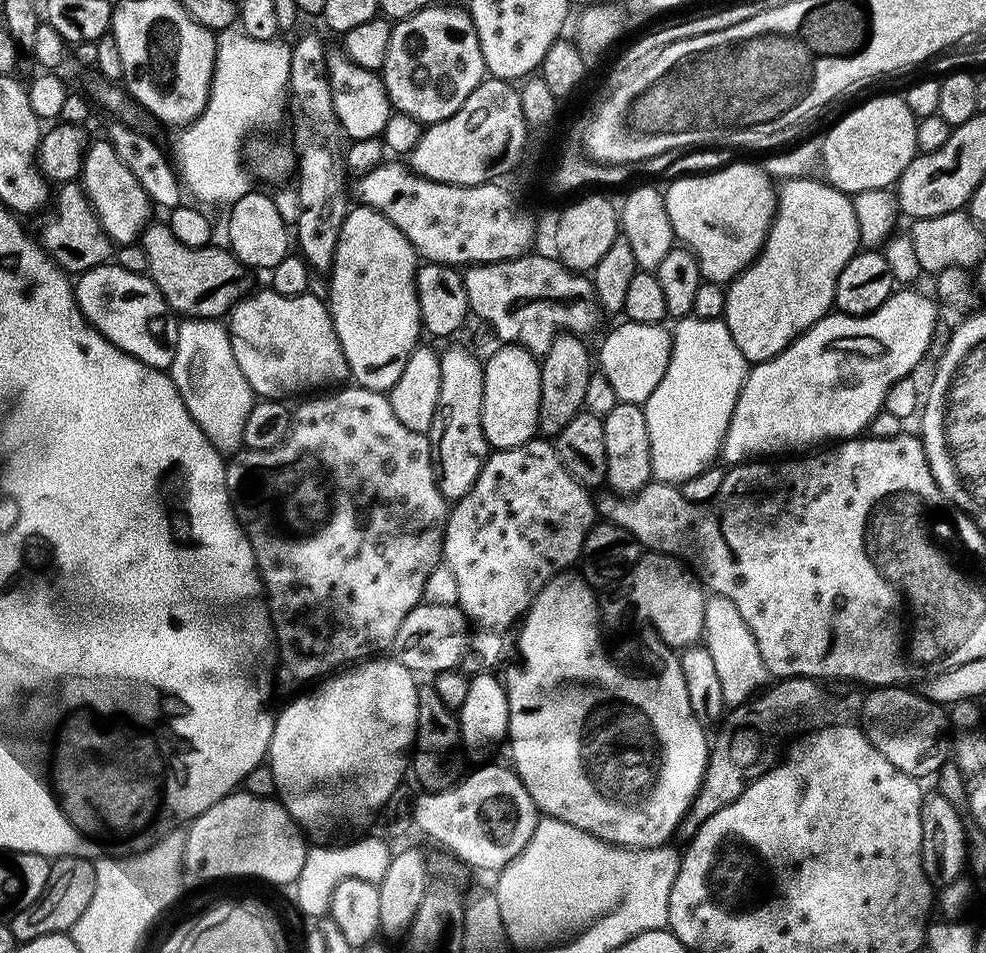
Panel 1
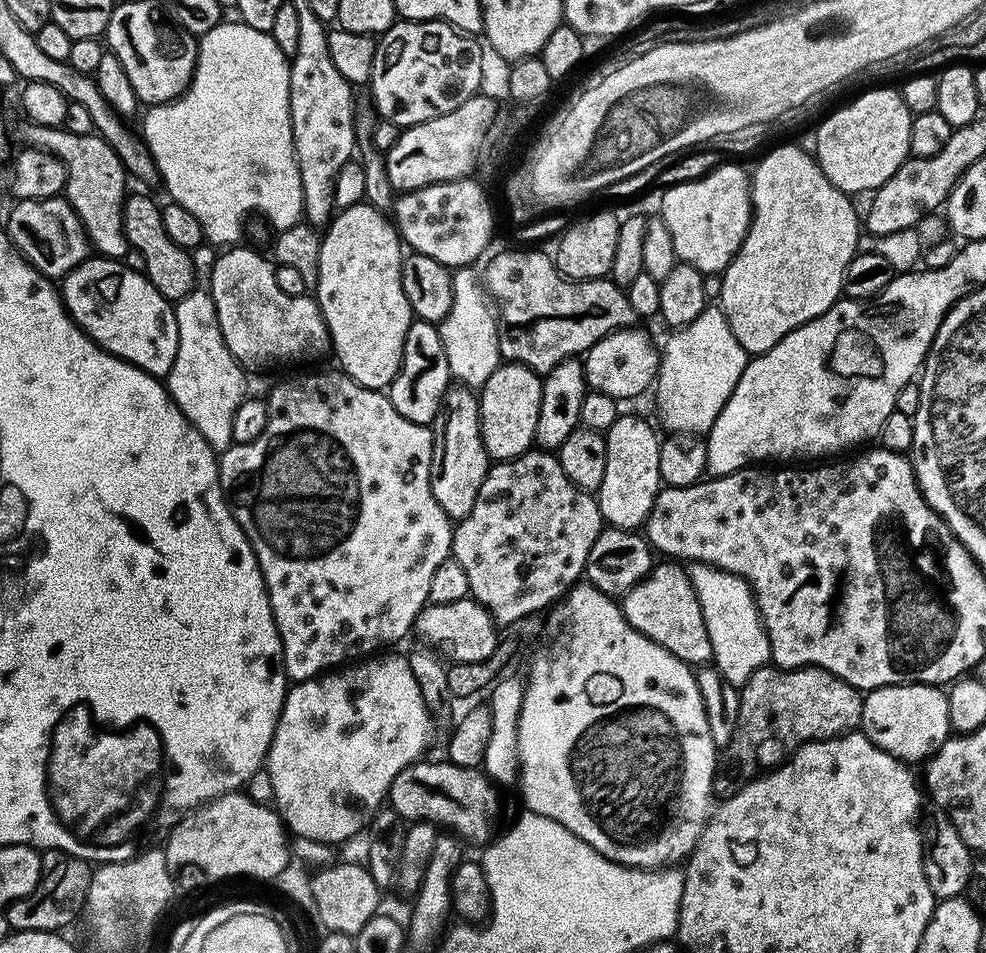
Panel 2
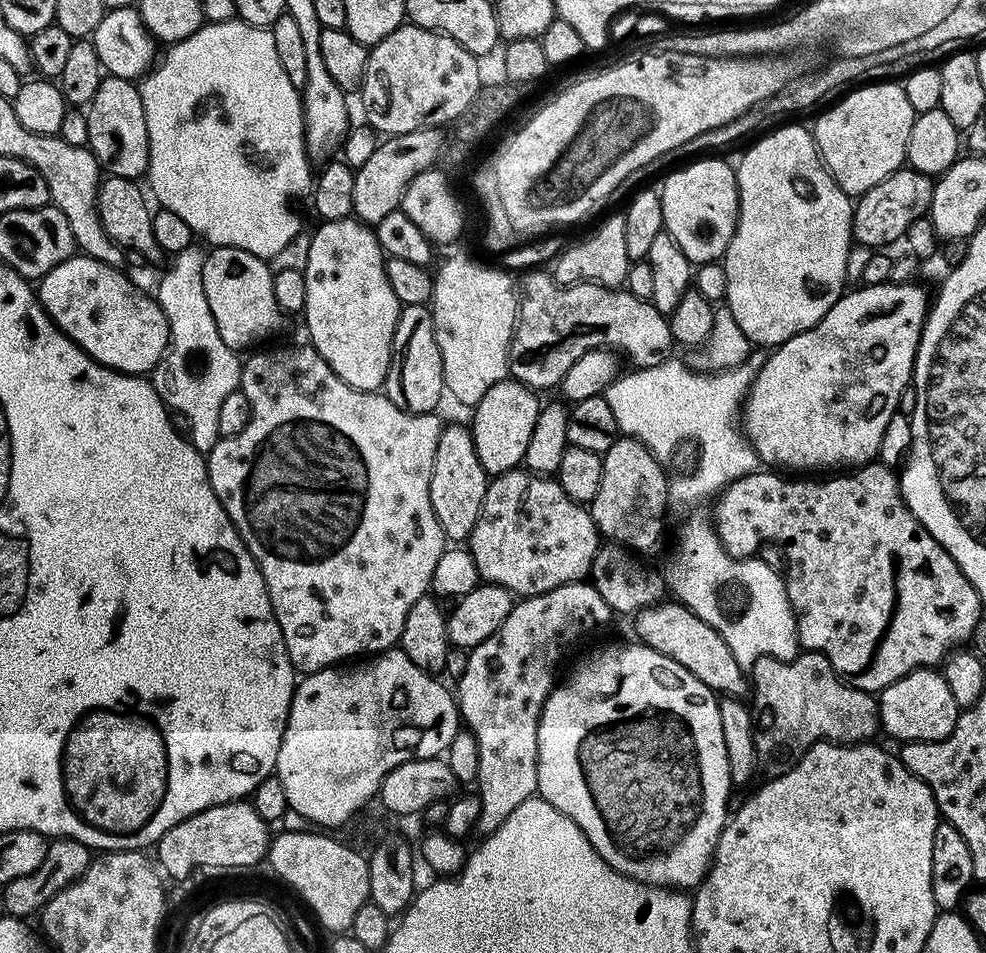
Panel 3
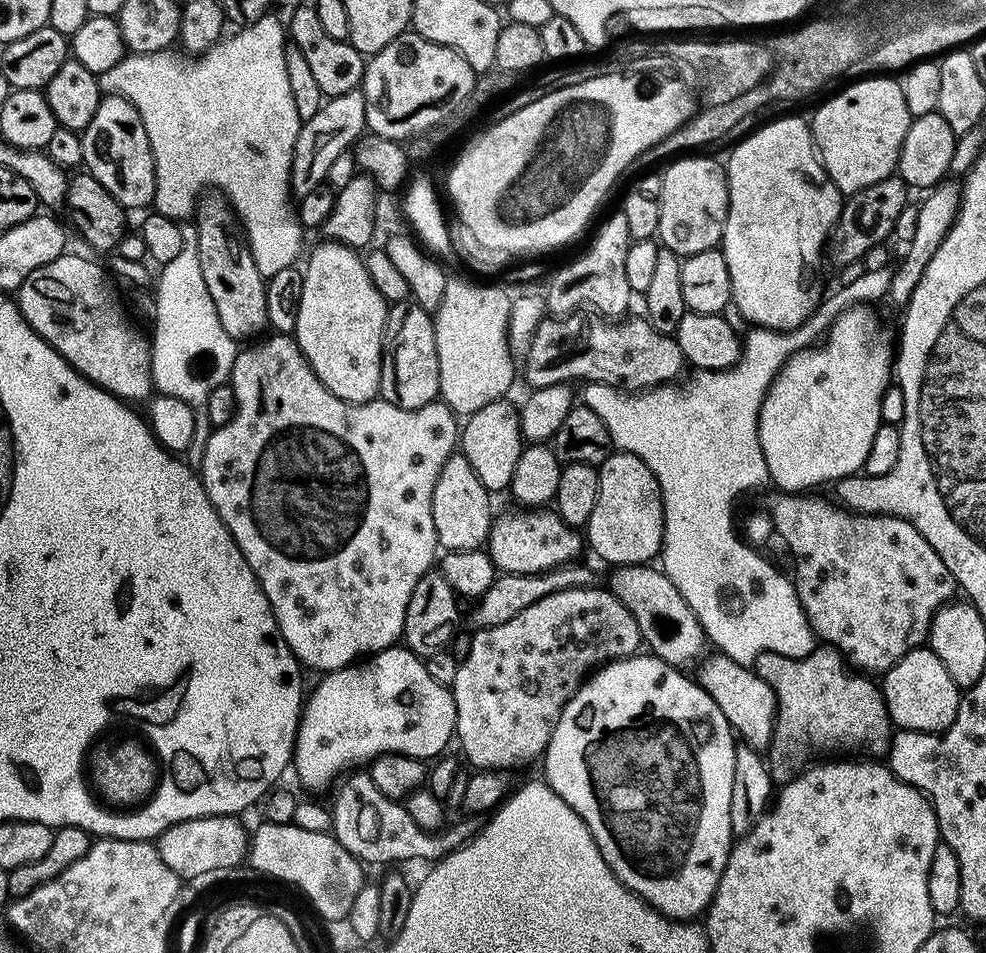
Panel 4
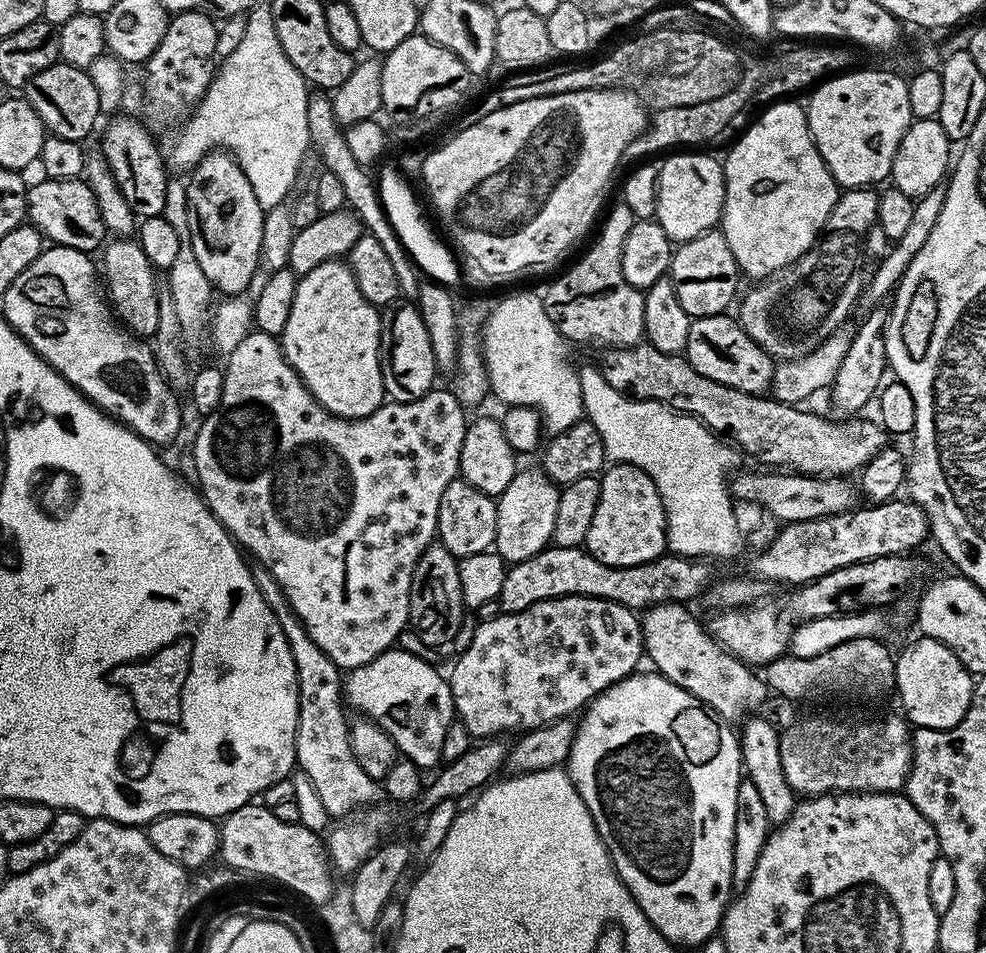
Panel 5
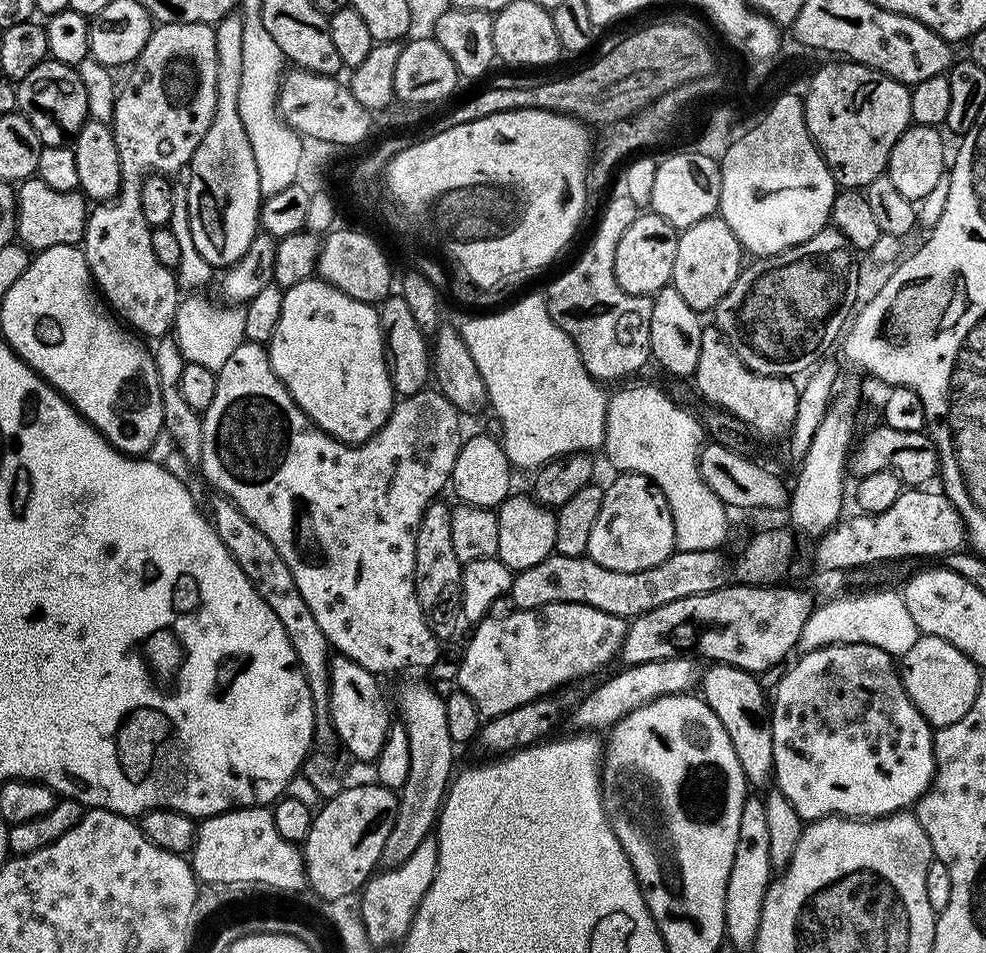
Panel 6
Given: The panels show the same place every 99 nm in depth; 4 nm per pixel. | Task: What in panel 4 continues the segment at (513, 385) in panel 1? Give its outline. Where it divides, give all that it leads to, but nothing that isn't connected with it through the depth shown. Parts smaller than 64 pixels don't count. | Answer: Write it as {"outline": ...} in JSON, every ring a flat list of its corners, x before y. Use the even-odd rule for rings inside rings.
{"outline":[[499,399,489,402,488,405,482,406,480,410,469,415,466,422,468,425,463,425,462,431,458,436,458,444,462,449,462,455,468,459,470,466,474,466,474,474,478,474,478,478,482,482,482,486,486,486,489,493,497,494,509,487,514,478,514,466,518,466,518,458,521,452,526,447,526,441,520,431,520,414,515,404,507,404,507,399]]}

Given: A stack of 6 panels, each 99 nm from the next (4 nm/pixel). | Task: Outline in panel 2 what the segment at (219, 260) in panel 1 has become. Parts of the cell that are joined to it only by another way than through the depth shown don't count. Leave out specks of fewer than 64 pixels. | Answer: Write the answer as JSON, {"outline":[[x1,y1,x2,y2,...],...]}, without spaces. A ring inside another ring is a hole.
{"outline":[[133,191,124,197,124,233,128,239,128,247,146,258,145,273,157,290,167,300,178,301,188,292,193,291,197,273,189,249,170,242,170,234,166,234,166,226,162,226,160,208,148,196]]}

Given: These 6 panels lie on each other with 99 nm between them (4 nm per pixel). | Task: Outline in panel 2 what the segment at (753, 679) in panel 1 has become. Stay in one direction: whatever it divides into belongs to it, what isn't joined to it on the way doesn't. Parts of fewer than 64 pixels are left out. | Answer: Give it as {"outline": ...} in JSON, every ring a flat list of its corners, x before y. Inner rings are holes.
{"outline":[[711,566,693,568,696,569,691,569,690,575,710,634,714,666,724,675,726,683,743,686,753,672,765,667,772,658,768,634,764,631,755,597,747,580,733,572,722,572]]}

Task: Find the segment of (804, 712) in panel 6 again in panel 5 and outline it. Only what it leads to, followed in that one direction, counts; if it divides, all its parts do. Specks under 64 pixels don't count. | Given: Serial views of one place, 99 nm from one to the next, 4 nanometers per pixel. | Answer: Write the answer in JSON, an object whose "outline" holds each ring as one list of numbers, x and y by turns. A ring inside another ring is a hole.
{"outline":[[903,715,855,720,852,716,804,716,780,732,782,770,793,792,804,798,834,792,900,792,912,769,912,732]]}

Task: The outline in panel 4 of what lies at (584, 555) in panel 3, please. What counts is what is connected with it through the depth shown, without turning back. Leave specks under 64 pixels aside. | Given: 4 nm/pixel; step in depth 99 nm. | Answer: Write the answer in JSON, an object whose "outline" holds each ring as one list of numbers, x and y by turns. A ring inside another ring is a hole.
{"outline":[[520,506,517,512,504,512,495,517,492,529,488,535,486,551,495,562,501,573,513,572,514,574,540,574,548,572,551,568,560,568,564,564,571,564,577,559,582,548,582,536,577,529,564,521,559,512,548,506]]}

